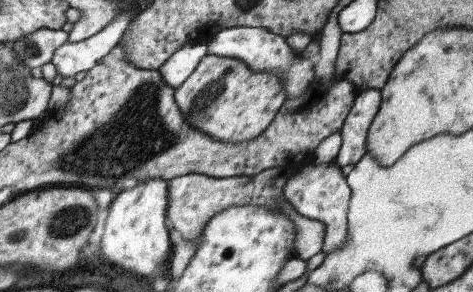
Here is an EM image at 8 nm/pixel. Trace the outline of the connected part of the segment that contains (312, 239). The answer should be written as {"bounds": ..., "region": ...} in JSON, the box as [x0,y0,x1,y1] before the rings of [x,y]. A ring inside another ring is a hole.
{"bounds":[277,198,325,260],"region":[[[277,198],[277,203],[278,206],[281,204],[282,213],[295,222],[295,230],[297,230],[297,235],[295,235],[296,255],[307,260],[321,252],[325,238],[325,223],[301,216],[287,199],[279,200]]]}

